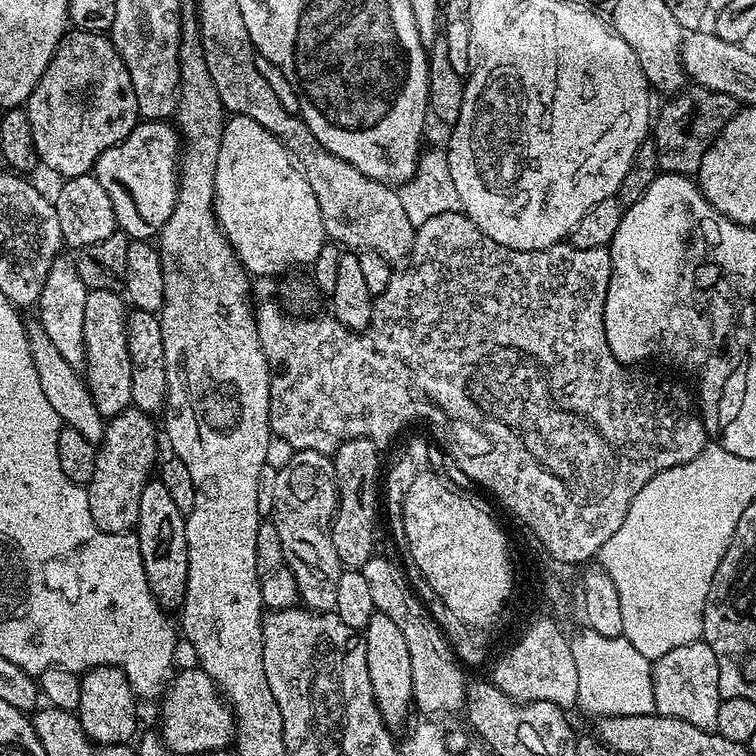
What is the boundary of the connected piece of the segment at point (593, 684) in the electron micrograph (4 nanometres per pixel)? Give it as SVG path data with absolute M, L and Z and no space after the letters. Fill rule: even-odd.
M584 626L575 637L571 637L572 653L574 654L574 666L578 670L578 694L575 707L589 712L595 718L605 716L650 716L656 712L654 702L654 684L652 682L653 661L648 660L622 634L607 636L598 634L594 629Z

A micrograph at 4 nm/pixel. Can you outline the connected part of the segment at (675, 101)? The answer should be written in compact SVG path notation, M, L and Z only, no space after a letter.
M699 86L681 90L669 100L672 101L661 110L660 117L657 120L655 117L654 120L654 139L658 150L658 166L661 173L669 172L675 176L692 178L699 173L702 158L706 158L706 150L710 150L710 146L716 141L718 134L726 126L726 122L730 122L730 118L734 118L734 114L738 110L738 101L730 94L722 94Z

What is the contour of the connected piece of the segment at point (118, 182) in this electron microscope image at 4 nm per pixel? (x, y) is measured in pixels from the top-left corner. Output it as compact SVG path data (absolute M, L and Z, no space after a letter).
M146 120L122 142L110 146L96 160L94 174L114 202L119 231L133 241L148 242L159 237L170 218L178 194L178 161L182 151L179 131L168 120Z

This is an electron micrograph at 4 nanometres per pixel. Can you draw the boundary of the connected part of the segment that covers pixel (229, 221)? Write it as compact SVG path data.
M232 116L225 123L214 190L216 220L245 272L253 277L276 276L287 268L314 264L326 243L318 198L287 148L254 118Z

